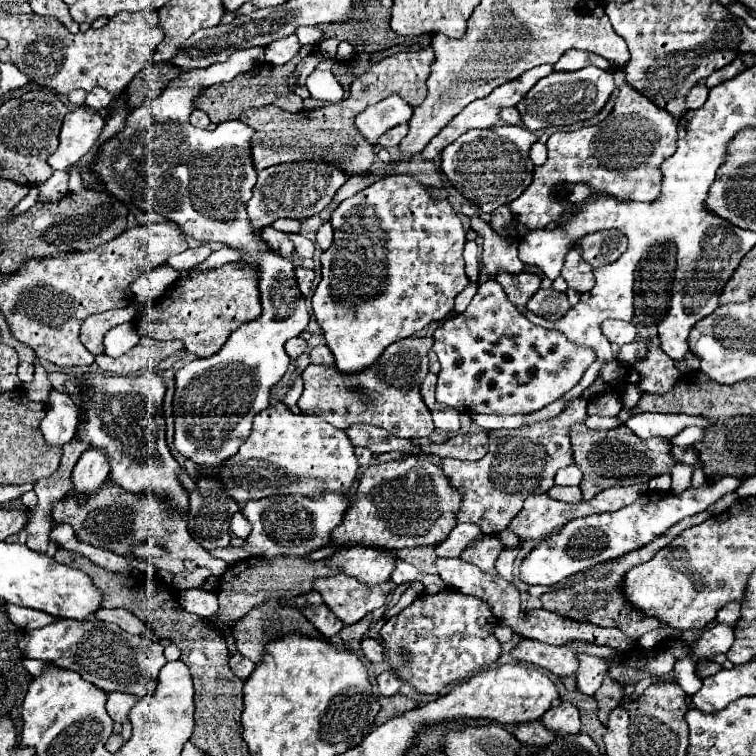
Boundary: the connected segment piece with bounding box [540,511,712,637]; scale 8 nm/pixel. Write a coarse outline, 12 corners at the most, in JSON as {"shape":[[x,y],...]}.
{"shape":[[708,511],[678,521],[638,551],[586,571],[542,607],[598,627],[640,635],[662,627],[626,603],[622,579]]}

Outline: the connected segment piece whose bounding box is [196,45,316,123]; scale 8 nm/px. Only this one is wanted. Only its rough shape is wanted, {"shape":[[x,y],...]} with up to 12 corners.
{"shape":[[304,45],[286,65],[262,63],[196,99],[212,123],[250,107],[302,111],[288,75],[316,51]]}

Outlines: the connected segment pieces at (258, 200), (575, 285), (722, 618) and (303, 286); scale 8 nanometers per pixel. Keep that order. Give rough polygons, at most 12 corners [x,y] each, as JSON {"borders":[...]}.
{"borders":[[[324,161],[258,171],[254,233],[322,213],[348,175]],[[572,247],[562,267],[570,289],[586,293],[594,287],[594,273]],[[726,603],[718,611],[718,623],[734,625],[740,619],[740,603]],[[296,269],[298,289],[304,297],[310,293],[314,271]]]}

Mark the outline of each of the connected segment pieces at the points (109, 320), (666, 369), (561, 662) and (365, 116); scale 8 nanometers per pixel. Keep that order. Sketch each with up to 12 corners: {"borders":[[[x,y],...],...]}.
{"borders":[[[136,303],[90,315],[80,341],[92,355],[104,353],[104,335],[132,321]],[[658,345],[632,369],[640,391],[668,393],[680,377]],[[520,641],[512,651],[518,661],[540,665],[558,677],[574,675],[574,653],[620,657],[620,651],[594,643],[564,647]],[[398,95],[370,105],[354,127],[370,145],[413,108]]]}

